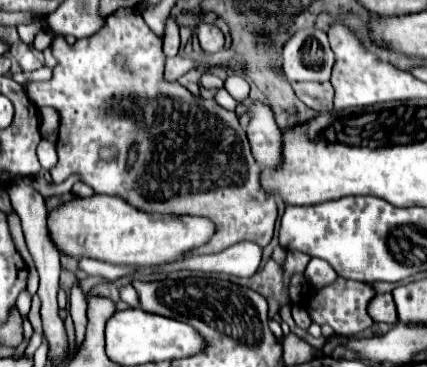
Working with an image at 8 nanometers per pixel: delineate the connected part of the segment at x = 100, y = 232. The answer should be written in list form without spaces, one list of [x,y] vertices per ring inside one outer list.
[[[110,195],[74,197],[54,207],[48,215],[48,233],[58,251],[70,257],[90,257],[112,265],[166,265],[180,259],[186,251],[204,245],[214,225],[202,217],[176,217],[142,213],[126,201]]]

